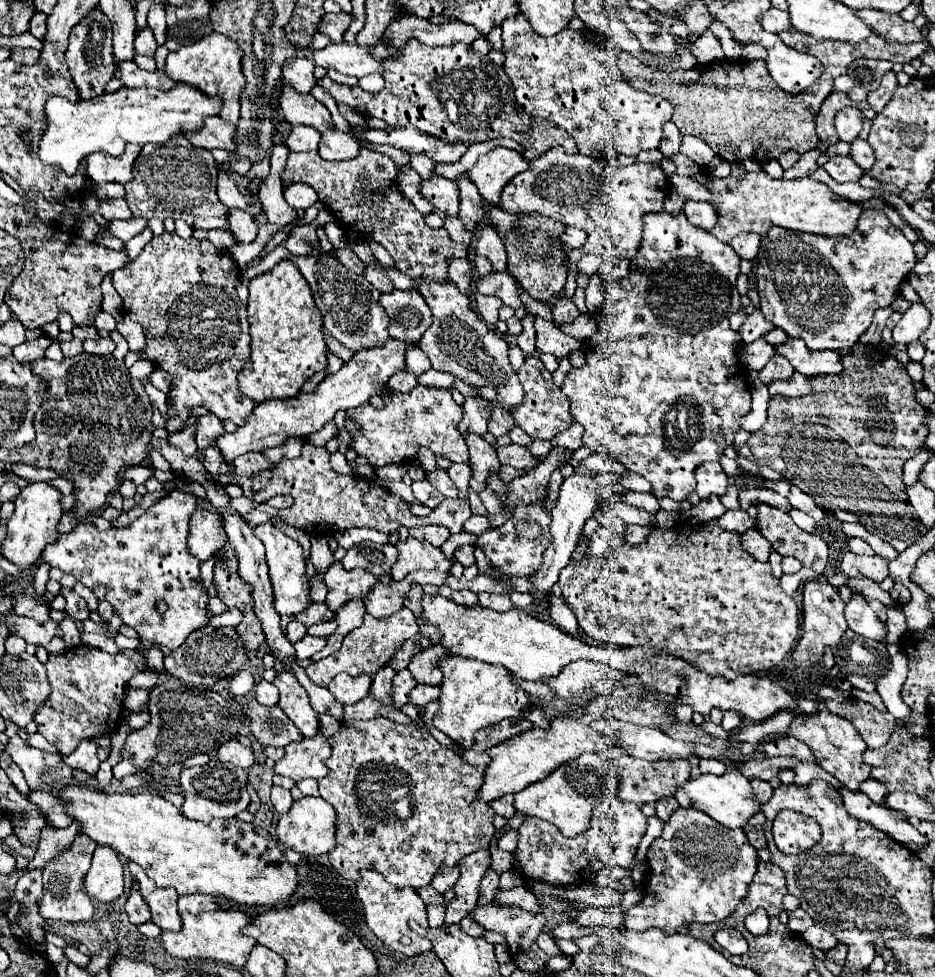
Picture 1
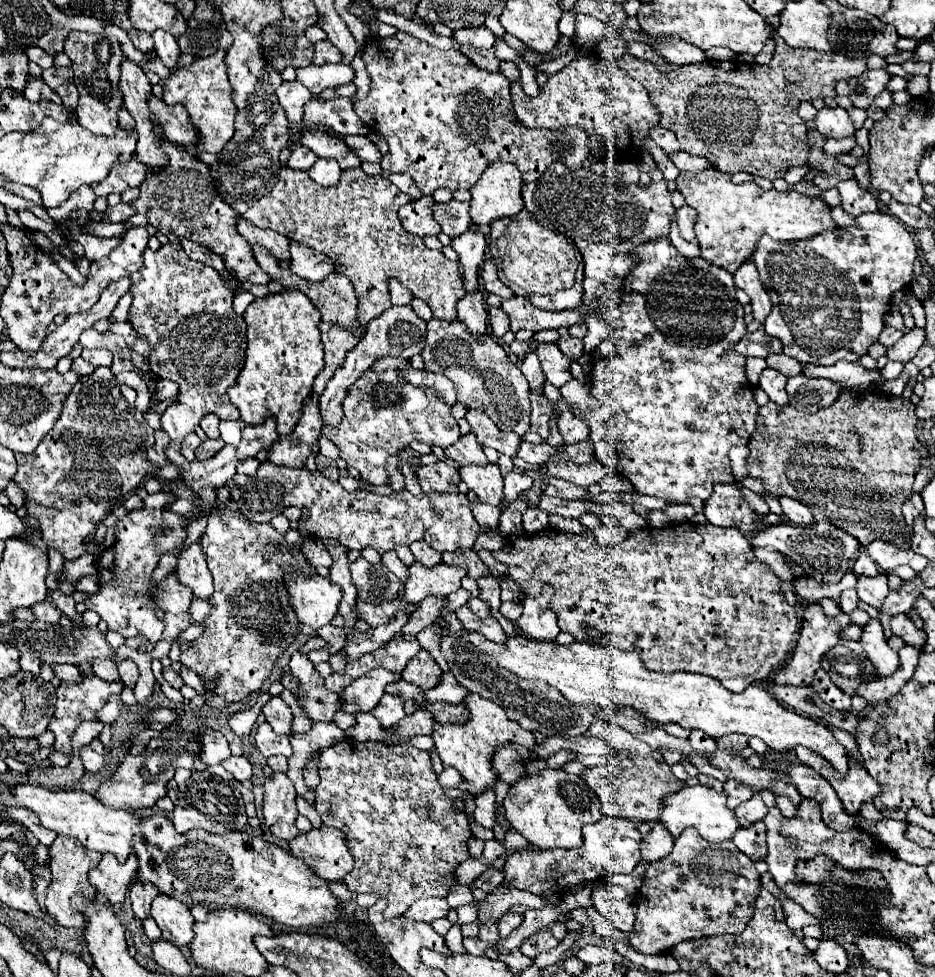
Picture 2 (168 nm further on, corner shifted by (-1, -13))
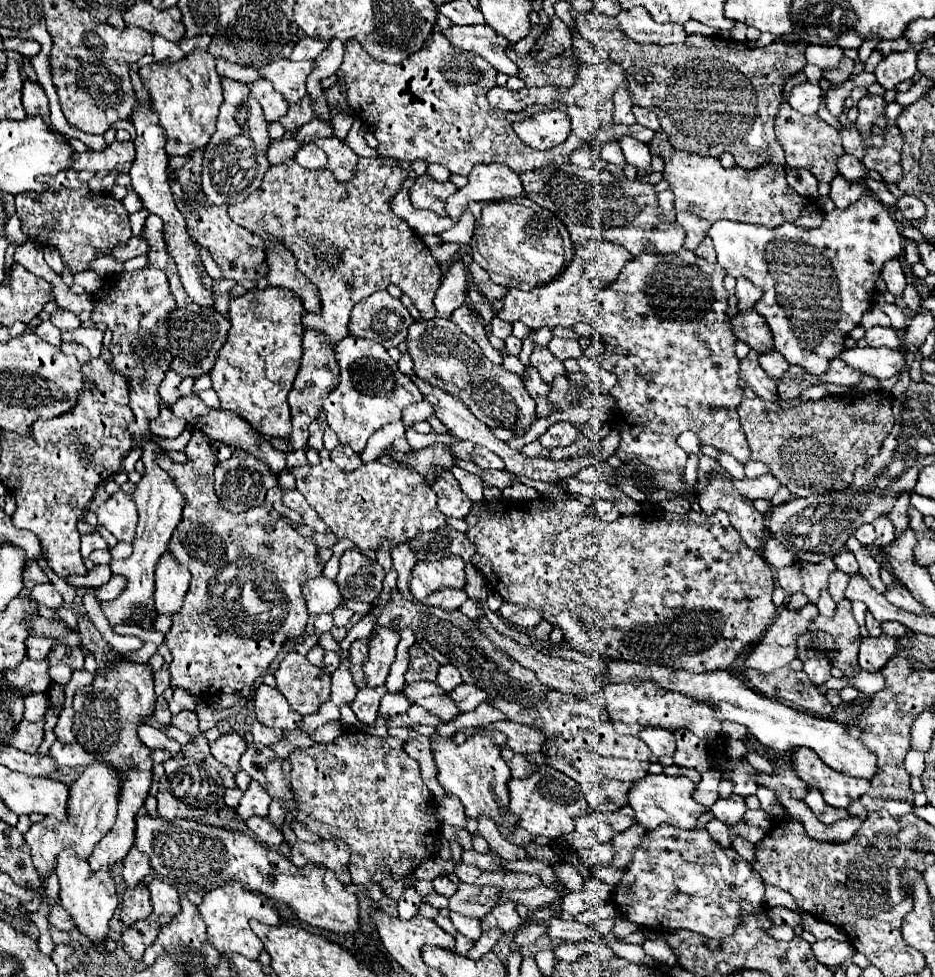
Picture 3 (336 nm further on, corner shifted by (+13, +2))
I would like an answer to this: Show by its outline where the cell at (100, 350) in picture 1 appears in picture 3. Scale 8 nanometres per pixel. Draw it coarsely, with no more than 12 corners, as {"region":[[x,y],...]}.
{"region":[[79,327],[65,331],[63,341],[85,345],[91,357],[101,353],[103,331]]}

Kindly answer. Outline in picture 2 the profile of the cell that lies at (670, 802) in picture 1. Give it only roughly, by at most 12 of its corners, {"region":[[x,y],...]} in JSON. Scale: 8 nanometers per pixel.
{"region":[[655,822],[643,836],[641,860],[665,858],[673,848],[671,832]]}

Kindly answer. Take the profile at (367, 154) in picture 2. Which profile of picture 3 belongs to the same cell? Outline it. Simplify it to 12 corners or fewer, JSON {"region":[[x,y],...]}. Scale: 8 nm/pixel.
{"region":[[319,119],[305,123],[295,133],[301,145],[333,137],[333,127]]}

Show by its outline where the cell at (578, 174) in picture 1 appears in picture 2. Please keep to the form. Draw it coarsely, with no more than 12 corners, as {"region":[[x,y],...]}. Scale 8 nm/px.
{"region":[[553,162],[525,210],[571,238],[585,276],[625,278],[667,236],[667,182]]}

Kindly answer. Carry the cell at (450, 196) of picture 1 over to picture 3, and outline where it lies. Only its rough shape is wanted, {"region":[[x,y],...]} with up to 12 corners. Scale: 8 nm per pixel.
{"region":[[429,175],[415,177],[411,203],[445,215],[445,201],[457,187]]}

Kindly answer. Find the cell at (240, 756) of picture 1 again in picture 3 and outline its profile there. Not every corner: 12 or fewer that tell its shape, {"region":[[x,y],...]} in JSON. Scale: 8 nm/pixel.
{"region":[[225,733],[211,743],[211,755],[235,775],[247,741]]}

